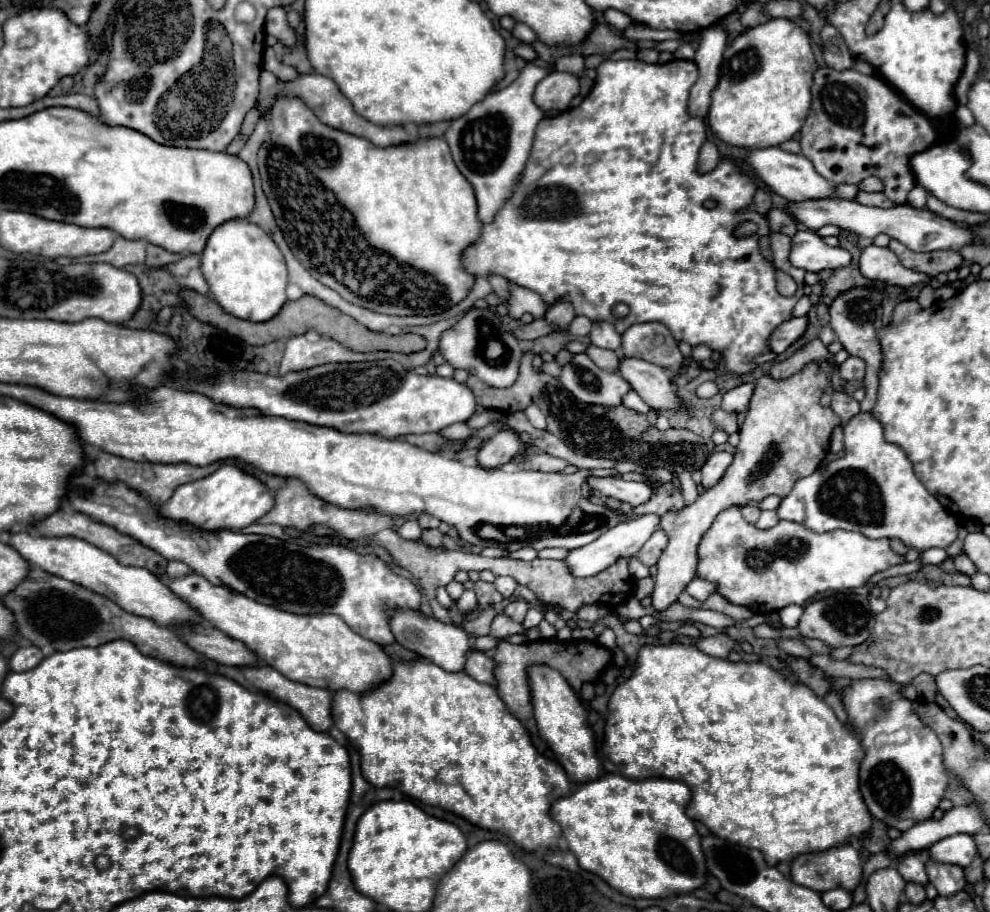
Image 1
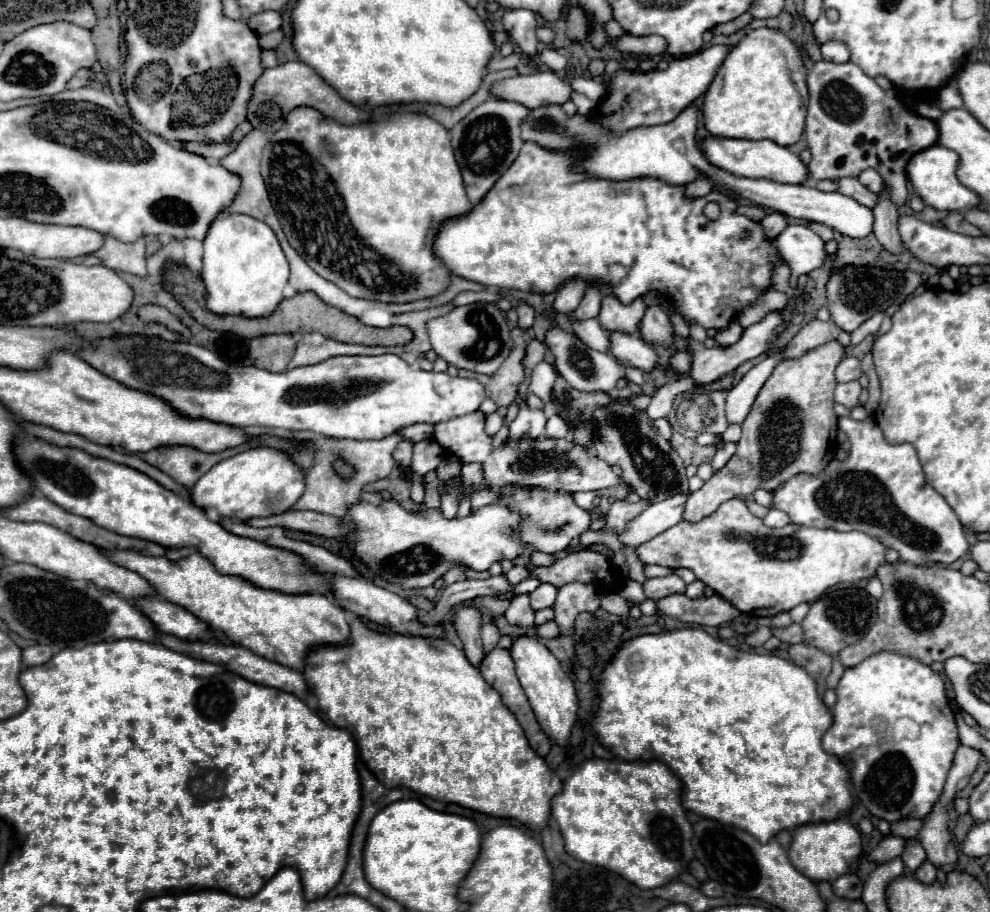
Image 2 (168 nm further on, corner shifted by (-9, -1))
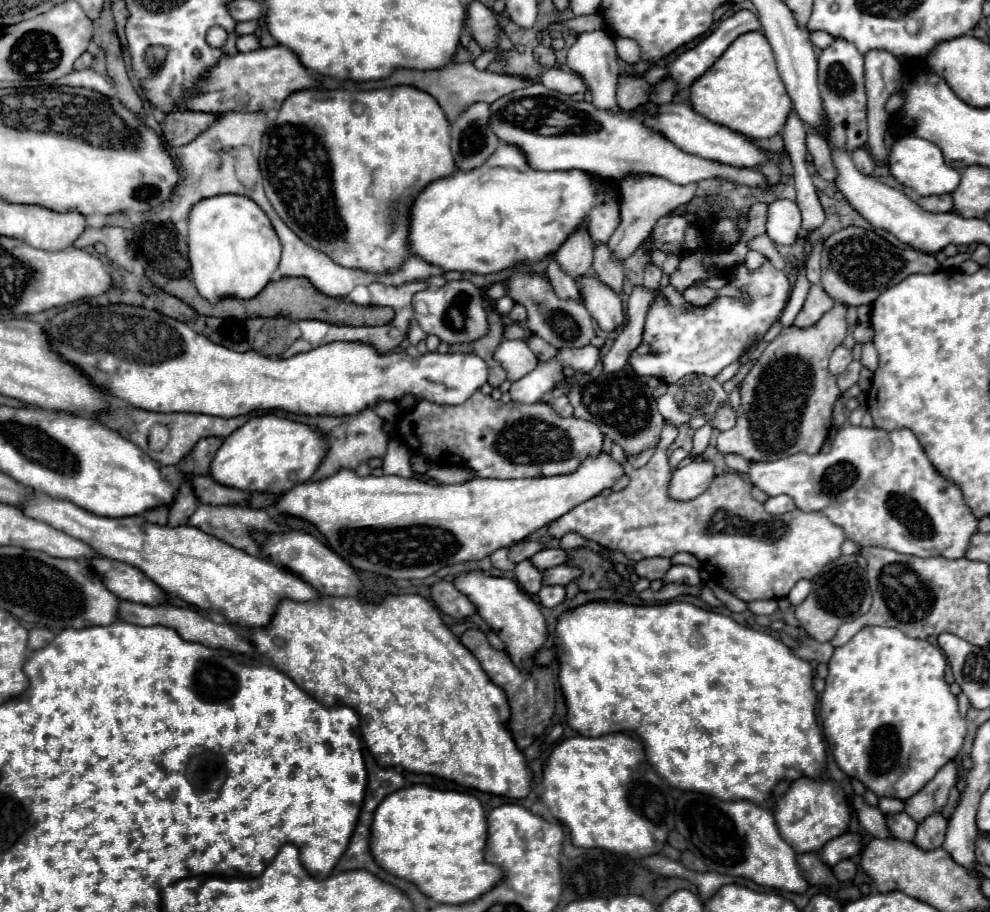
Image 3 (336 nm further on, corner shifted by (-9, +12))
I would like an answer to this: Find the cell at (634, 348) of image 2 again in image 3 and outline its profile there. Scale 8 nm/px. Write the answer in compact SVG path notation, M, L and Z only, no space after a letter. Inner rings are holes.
M590 274L578 276L576 282L580 284L580 292L584 292L584 306L604 332L612 332L624 324L626 316L622 312L622 300L612 288Z

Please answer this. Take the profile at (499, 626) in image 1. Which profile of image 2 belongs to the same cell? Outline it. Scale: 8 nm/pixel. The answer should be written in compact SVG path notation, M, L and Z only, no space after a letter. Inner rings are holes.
M528 595L514 597L508 611L504 613L504 617L510 625L518 625L518 627L524 627L524 629L534 627L534 611L530 609Z

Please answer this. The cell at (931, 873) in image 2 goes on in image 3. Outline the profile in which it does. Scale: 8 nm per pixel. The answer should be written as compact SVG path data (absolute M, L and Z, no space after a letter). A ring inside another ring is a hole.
M932 814L918 824L914 842L922 850L934 850L942 846L944 834L946 834L946 818L942 814Z

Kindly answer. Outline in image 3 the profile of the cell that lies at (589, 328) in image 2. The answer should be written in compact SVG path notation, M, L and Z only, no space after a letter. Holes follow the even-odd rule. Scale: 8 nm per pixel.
M554 254L546 258L548 260L548 268L546 268L546 276L548 280L552 282L554 290L558 296L562 298L574 298L574 300L580 300L580 292L578 292L578 284L572 276L568 276L554 260Z

